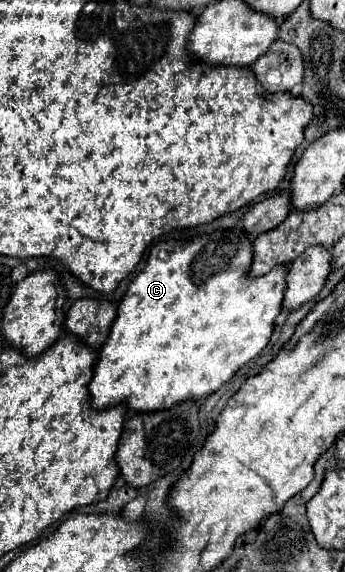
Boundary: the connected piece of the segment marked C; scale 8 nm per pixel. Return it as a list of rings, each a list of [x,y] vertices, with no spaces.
[[[242,225],[234,229],[216,229],[188,241],[158,241],[150,249],[144,271],[130,283],[118,305],[118,317],[100,351],[94,377],[88,385],[92,407],[112,407],[128,403],[134,411],[158,411],[180,403],[182,399],[200,399],[218,391],[232,375],[254,359],[268,343],[274,331],[274,319],[282,311],[288,267],[278,265],[268,275],[250,277],[252,241]]]

